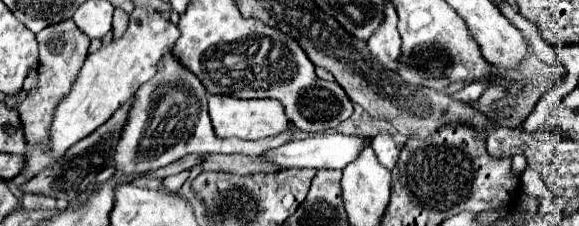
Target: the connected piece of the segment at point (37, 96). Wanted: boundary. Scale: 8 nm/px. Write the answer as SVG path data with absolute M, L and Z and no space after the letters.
M67 19L57 25L51 25L37 33L39 41L39 81L37 87L29 91L25 101L19 105L19 117L23 121L23 135L27 135L27 145L43 145L47 147L47 137L51 131L51 117L55 115L55 105L71 91L71 85L75 83L75 77L79 75L79 69L83 67L83 61L87 57L89 49L89 37L79 31L79 27Z

